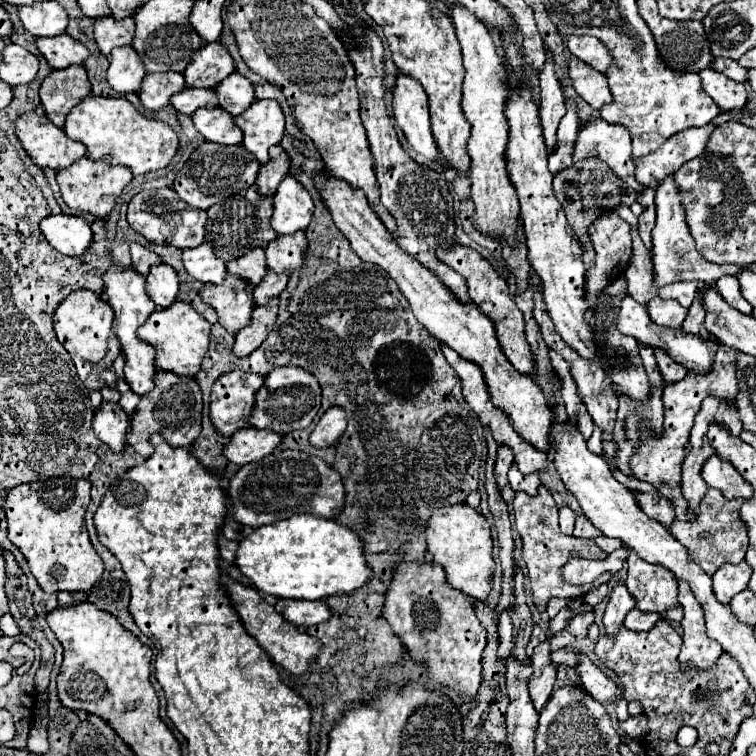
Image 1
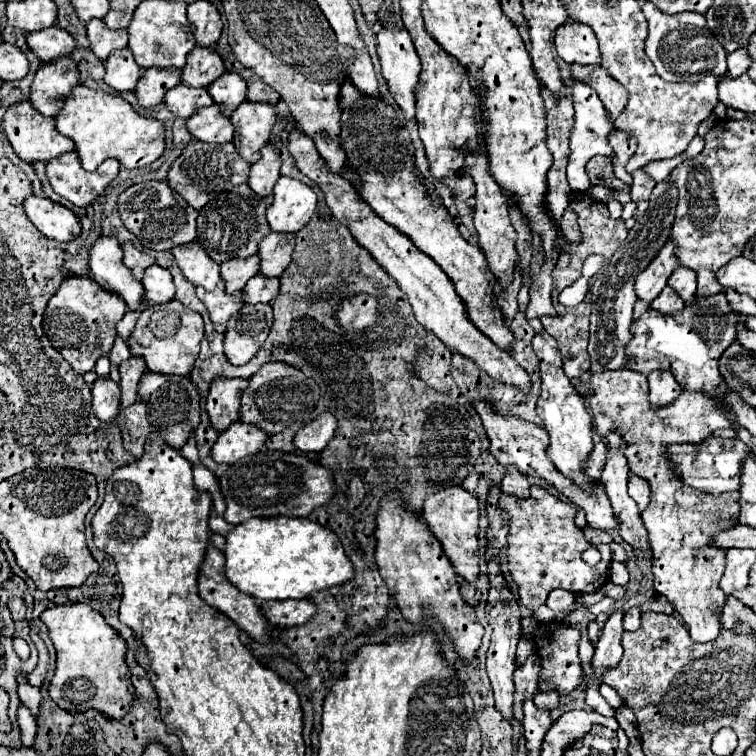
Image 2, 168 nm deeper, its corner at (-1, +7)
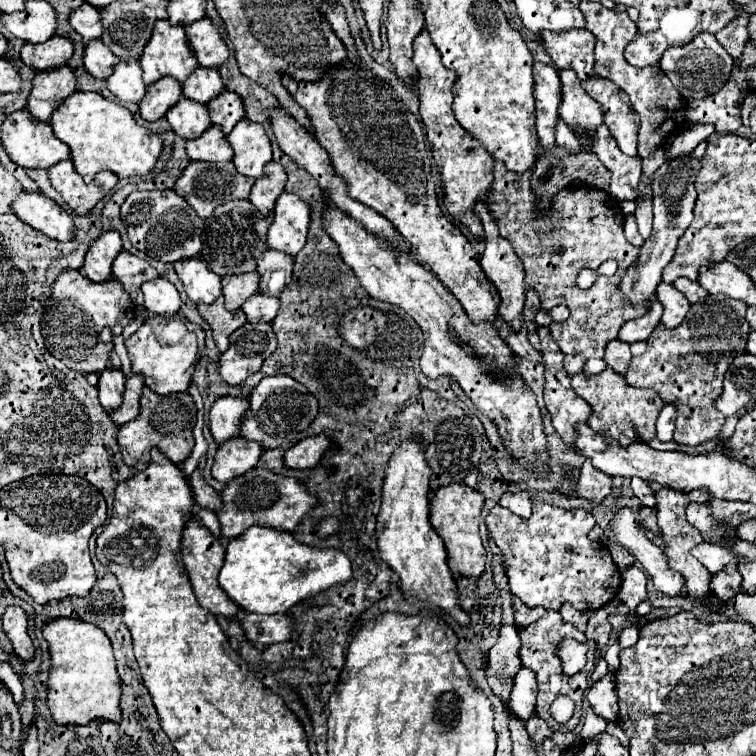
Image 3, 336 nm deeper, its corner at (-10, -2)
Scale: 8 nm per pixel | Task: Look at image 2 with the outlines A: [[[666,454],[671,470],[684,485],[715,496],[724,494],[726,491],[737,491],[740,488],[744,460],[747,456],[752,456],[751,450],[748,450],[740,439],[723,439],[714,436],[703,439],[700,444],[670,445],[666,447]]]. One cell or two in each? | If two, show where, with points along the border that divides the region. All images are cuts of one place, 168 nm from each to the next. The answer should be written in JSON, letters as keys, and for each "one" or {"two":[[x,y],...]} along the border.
{"A":"one"}

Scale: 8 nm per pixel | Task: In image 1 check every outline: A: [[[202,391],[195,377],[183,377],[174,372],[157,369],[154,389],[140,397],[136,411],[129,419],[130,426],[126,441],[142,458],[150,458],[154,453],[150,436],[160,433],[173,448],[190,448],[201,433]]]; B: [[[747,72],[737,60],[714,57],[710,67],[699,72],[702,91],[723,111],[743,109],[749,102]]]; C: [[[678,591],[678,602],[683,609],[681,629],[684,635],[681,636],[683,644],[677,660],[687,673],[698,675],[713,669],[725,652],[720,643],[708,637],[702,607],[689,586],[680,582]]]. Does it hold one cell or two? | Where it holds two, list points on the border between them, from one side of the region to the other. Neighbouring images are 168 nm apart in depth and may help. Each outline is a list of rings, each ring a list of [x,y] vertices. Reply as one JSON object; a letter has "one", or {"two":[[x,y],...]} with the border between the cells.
{"A":"one","B":{"two":[[710,67],[731,79],[745,84]]},"C":"one"}

